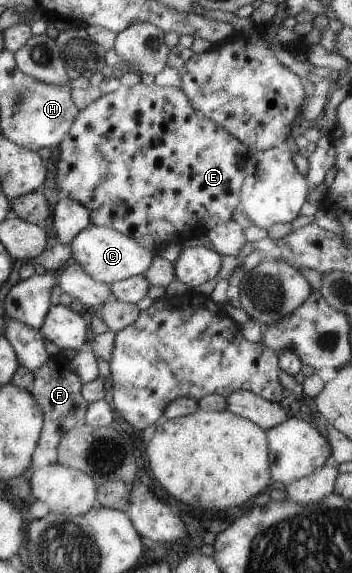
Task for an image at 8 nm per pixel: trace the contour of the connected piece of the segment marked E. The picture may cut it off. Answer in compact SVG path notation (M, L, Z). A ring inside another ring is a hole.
M138 82L132 86L118 86L116 91L102 94L97 100L91 101L86 107L78 110L72 125L59 141L58 158L56 161L55 182L59 191L59 198L70 198L82 204L88 212L90 224L104 226L108 229L130 236L138 245L152 251L154 255L164 246L182 247L186 241L193 241L207 229L215 225L226 223L232 217L232 211L239 209L239 191L244 179L244 164L249 154L245 145L231 136L223 127L211 119L198 113L181 88L175 86L146 85Z

